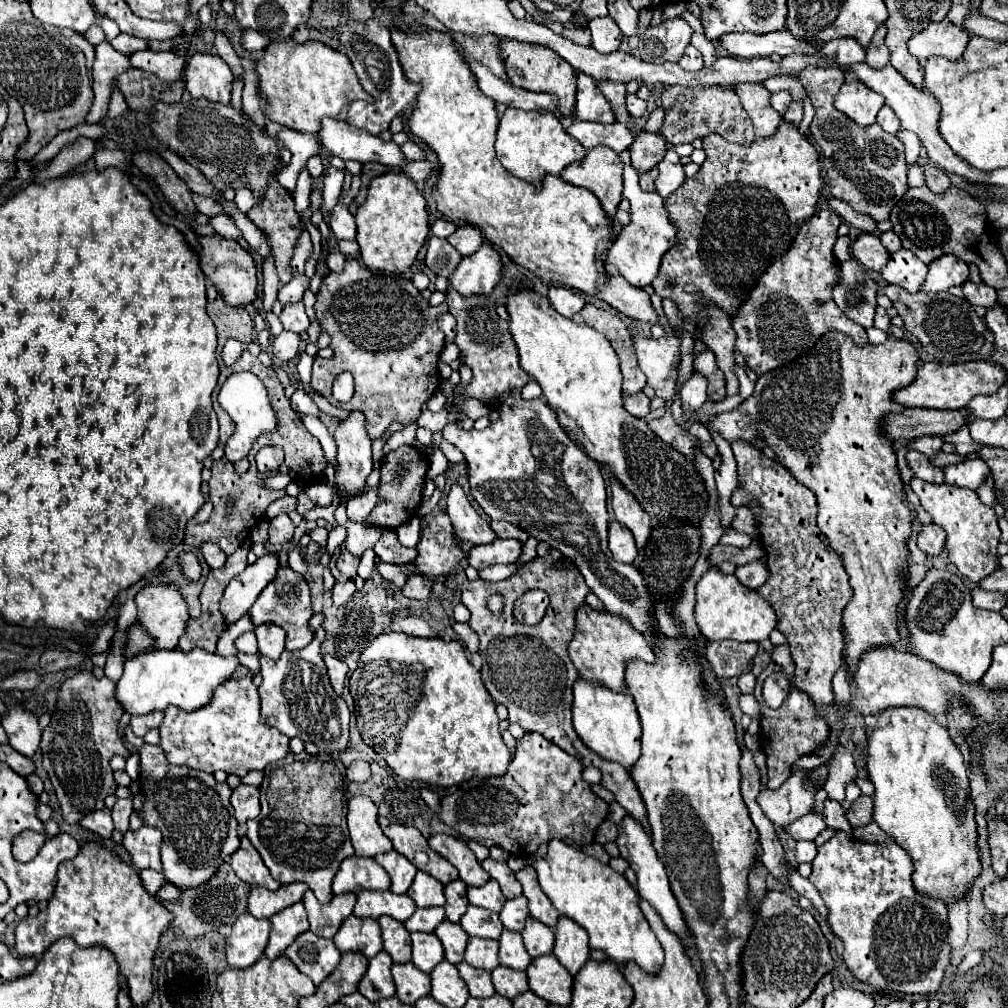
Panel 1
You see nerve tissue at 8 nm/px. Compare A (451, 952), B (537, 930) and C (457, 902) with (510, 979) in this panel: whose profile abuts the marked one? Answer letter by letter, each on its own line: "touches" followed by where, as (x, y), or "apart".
A: apart
B: apart
C: apart

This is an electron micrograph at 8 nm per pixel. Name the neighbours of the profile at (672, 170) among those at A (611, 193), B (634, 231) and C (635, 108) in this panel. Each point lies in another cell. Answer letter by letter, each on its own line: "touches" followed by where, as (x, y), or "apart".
A: apart
B: touches (659, 194)
C: apart

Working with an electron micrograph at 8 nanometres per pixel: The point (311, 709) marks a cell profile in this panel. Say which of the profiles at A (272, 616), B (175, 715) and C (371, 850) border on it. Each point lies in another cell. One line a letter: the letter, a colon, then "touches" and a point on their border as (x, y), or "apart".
A: touches (302, 647)
B: touches (279, 730)
C: apart

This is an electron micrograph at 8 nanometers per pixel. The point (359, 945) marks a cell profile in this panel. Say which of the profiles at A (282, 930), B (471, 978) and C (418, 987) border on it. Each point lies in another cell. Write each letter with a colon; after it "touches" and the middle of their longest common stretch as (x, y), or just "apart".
A: apart
B: apart
C: apart

